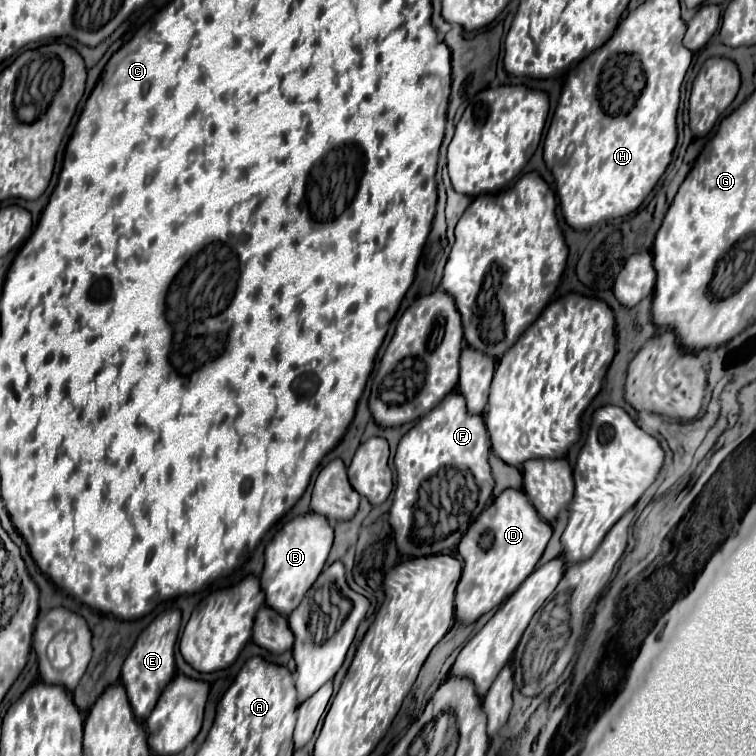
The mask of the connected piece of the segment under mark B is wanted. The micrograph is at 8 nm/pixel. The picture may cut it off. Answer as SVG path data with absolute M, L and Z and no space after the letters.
M307 513L291 519L265 547L265 569L261 573L261 589L265 591L267 607L273 607L279 615L289 617L305 597L305 591L313 587L317 575L321 575L331 545L333 529L323 515Z

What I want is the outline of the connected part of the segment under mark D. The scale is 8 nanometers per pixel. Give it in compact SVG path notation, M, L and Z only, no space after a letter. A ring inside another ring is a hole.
M505 489L475 519L475 523L469 527L469 531L463 535L463 539L457 545L457 555L463 559L463 575L461 575L461 581L457 585L457 593L455 593L455 617L457 617L457 621L461 621L463 625L471 625L481 615L485 615L487 611L499 607L505 599L509 599L509 595L513 595L517 591L517 587L535 571L535 565L541 559L549 539L551 539L551 525L537 515L537 511L529 503L527 495L523 491L517 491L517 489ZM481 539L493 539L493 545L485 551L479 545Z

